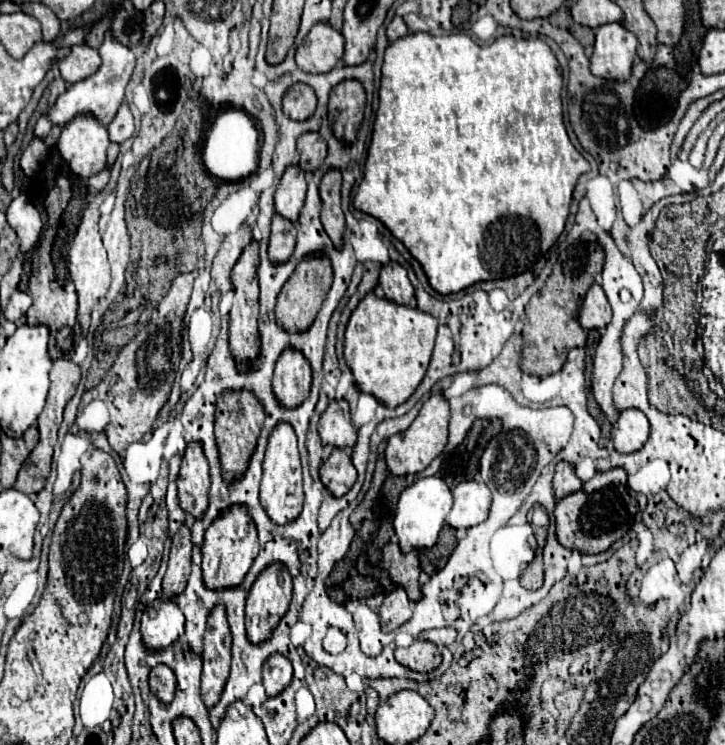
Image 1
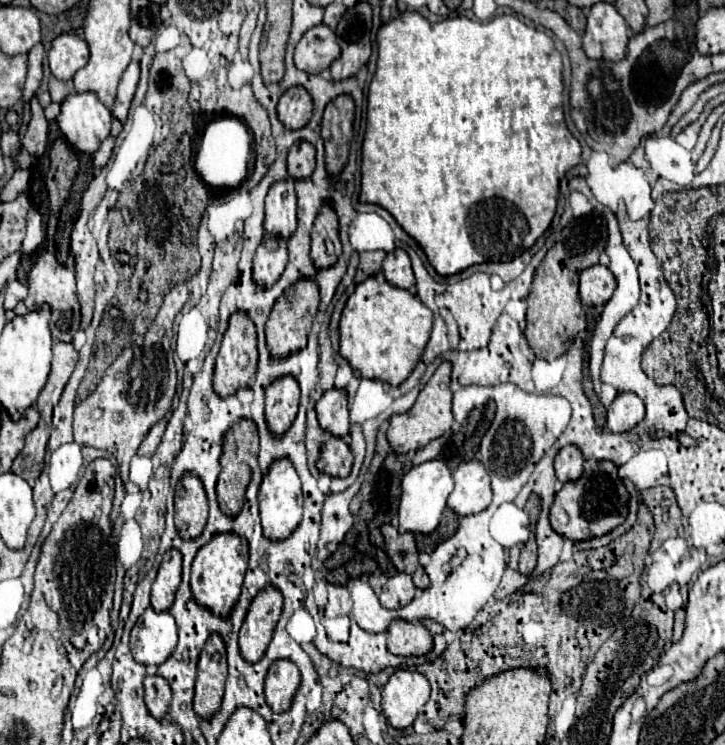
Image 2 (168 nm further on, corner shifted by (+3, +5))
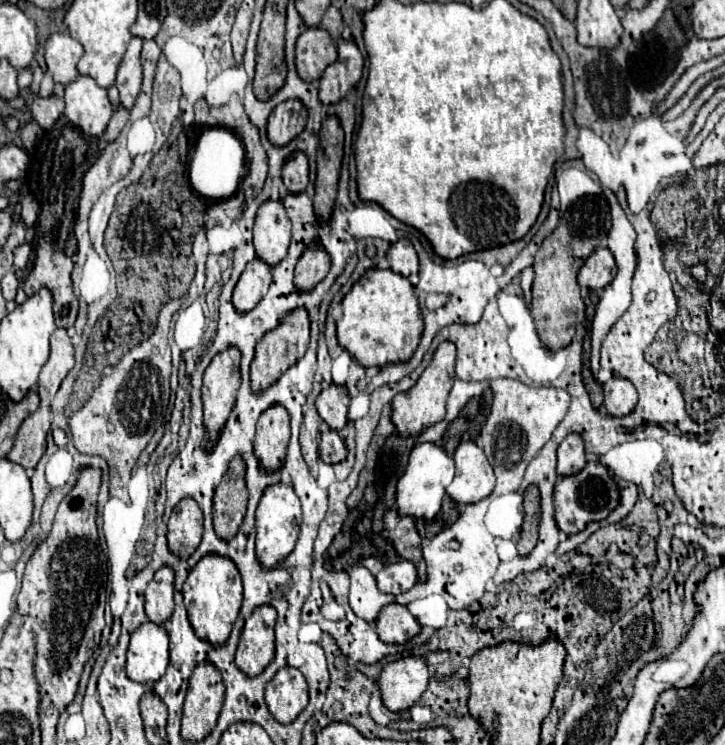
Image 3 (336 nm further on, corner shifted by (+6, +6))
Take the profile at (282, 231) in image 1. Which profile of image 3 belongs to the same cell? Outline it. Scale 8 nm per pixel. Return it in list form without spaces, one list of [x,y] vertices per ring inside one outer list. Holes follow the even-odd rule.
[[[260,257],[252,259],[244,273],[240,275],[240,281],[236,283],[232,303],[238,311],[250,311],[258,305],[258,301],[266,295],[270,283],[272,283],[272,265],[262,261]]]

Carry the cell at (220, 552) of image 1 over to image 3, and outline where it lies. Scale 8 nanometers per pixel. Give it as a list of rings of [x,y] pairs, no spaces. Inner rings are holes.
[[[204,555],[190,571],[182,593],[190,623],[200,639],[208,639],[210,643],[224,643],[242,605],[242,577],[236,563],[226,555]]]

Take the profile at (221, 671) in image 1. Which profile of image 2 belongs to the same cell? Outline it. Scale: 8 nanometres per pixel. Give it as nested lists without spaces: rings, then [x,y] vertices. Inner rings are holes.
[[[215,634],[207,640],[207,644],[199,656],[199,664],[197,664],[193,710],[199,718],[207,720],[221,708],[225,680],[227,680],[225,644]]]

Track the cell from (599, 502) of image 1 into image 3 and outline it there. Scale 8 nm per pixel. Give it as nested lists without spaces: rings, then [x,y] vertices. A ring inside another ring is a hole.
[[[590,461],[586,467],[570,477],[562,477],[554,487],[556,525],[564,533],[580,533],[590,521],[606,519],[620,503],[620,489],[610,471],[600,461]]]

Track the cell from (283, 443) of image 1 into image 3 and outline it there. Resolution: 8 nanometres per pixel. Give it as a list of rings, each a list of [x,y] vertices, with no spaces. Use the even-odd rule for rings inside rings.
[[[284,481],[266,487],[256,509],[256,555],[266,569],[274,567],[292,551],[300,533],[300,521],[302,521],[300,499],[296,497],[294,487]]]

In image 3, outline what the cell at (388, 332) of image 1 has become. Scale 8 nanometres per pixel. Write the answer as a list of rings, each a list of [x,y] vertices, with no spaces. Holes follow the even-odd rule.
[[[368,269],[342,299],[344,315],[338,325],[338,343],[362,365],[382,367],[408,361],[424,331],[424,315],[412,283],[390,269]]]

